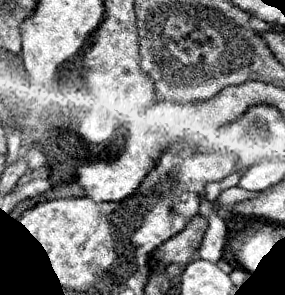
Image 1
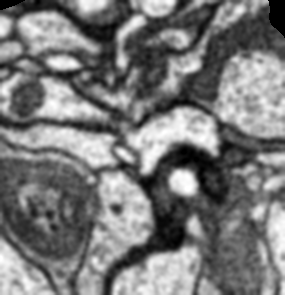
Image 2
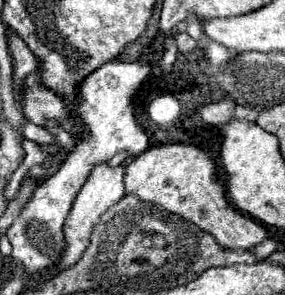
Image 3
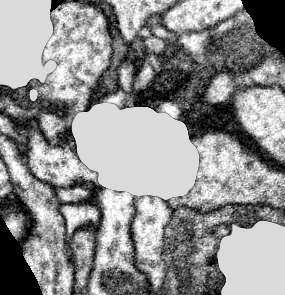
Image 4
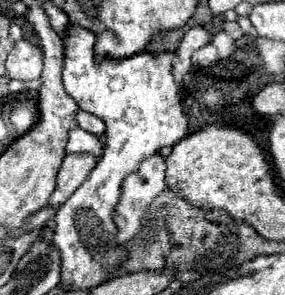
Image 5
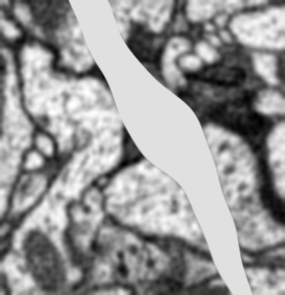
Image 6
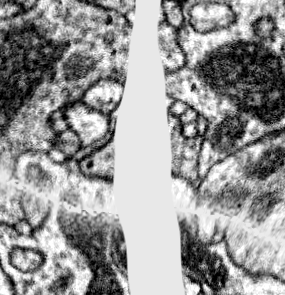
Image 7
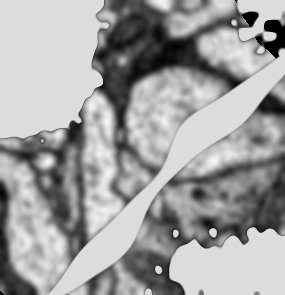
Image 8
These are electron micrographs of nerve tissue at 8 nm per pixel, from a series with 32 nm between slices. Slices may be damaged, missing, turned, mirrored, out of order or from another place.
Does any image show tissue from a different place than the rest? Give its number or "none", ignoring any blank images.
7

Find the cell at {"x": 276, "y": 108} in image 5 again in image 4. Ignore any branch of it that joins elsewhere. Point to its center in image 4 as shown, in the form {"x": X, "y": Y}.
{"x": 219, "y": 92}

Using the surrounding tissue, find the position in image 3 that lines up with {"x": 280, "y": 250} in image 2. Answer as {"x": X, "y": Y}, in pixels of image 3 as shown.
{"x": 257, "y": 39}

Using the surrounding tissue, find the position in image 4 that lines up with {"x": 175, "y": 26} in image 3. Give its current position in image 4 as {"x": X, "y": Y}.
{"x": 138, "y": 34}

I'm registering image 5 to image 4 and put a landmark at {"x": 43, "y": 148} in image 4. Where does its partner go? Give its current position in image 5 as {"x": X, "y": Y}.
{"x": 85, "y": 67}

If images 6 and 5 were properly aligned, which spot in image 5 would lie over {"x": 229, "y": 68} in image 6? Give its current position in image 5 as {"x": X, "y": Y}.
{"x": 240, "y": 62}

